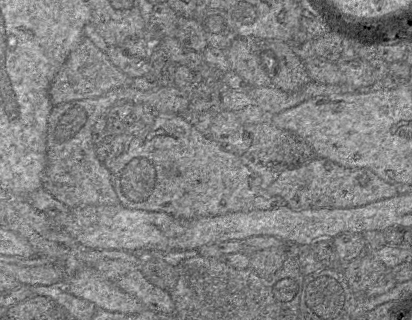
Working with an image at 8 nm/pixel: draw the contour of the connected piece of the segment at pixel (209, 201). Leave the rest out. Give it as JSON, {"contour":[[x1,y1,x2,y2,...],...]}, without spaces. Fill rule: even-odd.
{"contour":[[156,113,152,125,144,133,133,136,127,150,116,155,108,169,122,206,165,212,179,220,247,211,253,208,254,198,261,193,260,176,245,166,239,155,199,132,183,114]]}

